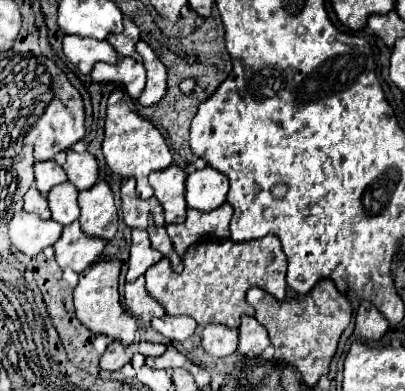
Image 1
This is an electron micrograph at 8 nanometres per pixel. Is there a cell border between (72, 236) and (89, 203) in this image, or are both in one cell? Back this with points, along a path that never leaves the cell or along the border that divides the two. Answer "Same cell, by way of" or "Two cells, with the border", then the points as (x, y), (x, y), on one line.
Two cells, with the border (78, 220), (80, 221), (82, 232), (84, 232), (86, 236), (89, 236), (90, 238), (101, 238), (102, 240), (108, 241)

